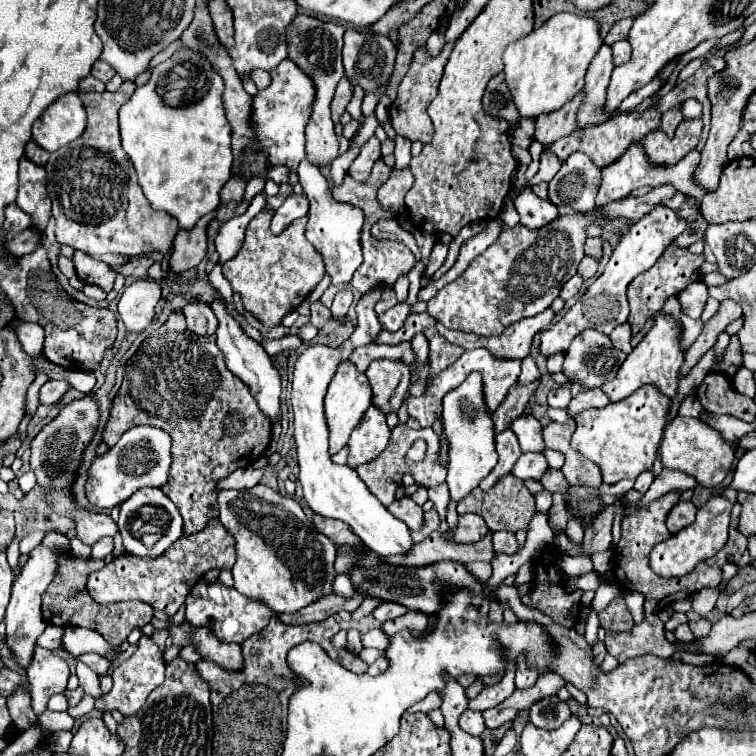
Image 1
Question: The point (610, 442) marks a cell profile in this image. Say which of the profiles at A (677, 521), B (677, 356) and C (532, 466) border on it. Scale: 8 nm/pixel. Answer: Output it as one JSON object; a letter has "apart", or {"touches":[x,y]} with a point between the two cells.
{"A":"apart","B":{"touches":[642,386]},"C":"apart"}

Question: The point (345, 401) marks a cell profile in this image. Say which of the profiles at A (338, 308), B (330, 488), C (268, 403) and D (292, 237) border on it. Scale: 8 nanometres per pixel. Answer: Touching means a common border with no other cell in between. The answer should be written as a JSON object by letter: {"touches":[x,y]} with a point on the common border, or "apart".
{"A":"apart","B":{"touches":[324,406]},"C":"apart","D":"apart"}

